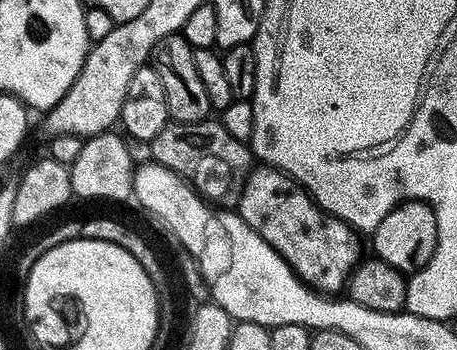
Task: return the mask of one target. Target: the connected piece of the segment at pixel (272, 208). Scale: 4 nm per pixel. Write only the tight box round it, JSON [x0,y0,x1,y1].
[239,167,362,294]

